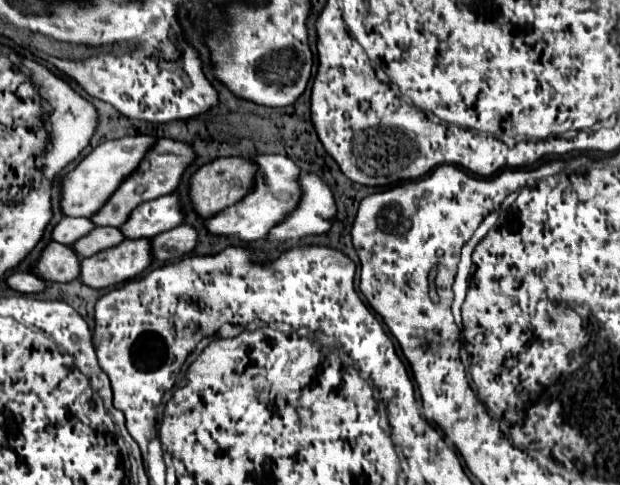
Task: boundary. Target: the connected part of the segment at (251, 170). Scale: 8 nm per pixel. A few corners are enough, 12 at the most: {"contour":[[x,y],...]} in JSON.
{"contour":[[217,158],[191,178],[203,218],[253,190],[257,162]]}

